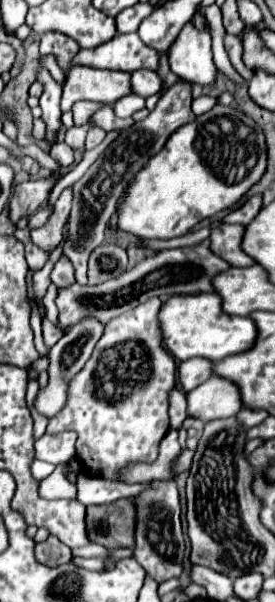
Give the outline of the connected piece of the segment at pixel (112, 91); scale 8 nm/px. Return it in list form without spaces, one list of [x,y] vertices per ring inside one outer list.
[[[71,67],[63,85],[61,111],[69,111],[75,101],[89,99],[97,103],[115,103],[131,95],[131,73],[101,71],[91,67]]]

